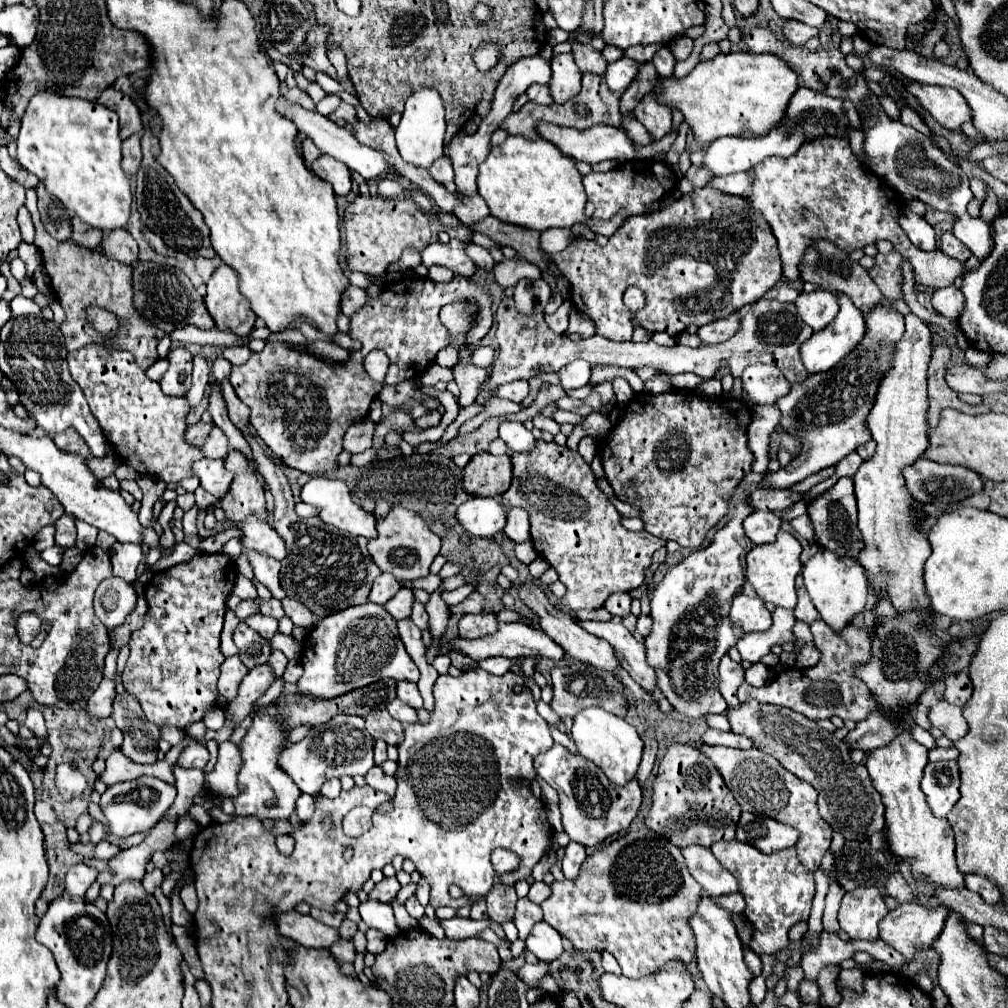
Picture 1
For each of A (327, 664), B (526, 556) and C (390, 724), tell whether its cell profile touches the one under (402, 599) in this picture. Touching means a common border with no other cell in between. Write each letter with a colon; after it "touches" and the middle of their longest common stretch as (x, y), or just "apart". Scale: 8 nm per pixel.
A: touches (389, 614)
B: apart
C: apart

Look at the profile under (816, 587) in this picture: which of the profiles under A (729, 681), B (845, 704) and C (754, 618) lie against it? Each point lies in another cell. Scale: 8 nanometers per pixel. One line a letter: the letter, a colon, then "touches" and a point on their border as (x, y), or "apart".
A: apart
B: touches (831, 627)
C: apart

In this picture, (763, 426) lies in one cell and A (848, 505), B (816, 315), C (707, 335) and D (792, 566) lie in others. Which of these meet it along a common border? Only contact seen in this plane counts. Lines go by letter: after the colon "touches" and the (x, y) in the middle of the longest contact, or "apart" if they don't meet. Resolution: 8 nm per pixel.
A: apart
B: apart
C: apart
D: apart

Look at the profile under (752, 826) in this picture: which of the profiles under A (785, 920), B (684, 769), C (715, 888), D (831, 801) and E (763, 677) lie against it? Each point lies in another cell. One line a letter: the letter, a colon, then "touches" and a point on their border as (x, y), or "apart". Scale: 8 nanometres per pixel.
A: touches (761, 850)
B: touches (736, 824)
C: apart
D: apart
E: apart

